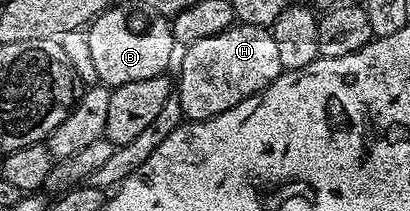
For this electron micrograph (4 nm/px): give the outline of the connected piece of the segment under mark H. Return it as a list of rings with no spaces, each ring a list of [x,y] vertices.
[[[241,22],[226,28],[222,33],[214,33],[214,37],[202,37],[202,41],[187,44],[185,51],[188,52],[180,63],[180,81],[178,79],[175,82],[174,93],[180,101],[185,120],[188,121],[218,117],[218,113],[234,109],[252,95],[265,91],[279,77],[282,70],[271,30]]]

